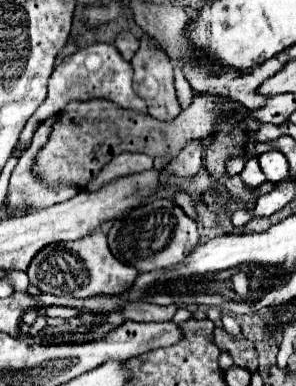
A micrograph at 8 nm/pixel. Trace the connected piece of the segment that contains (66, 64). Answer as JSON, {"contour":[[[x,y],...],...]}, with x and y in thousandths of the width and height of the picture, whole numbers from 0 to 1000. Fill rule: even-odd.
{"contour":[[[318,111],[291,127],[264,127],[243,142],[223,142],[176,184],[169,194],[169,215],[162,215],[162,251],[155,262],[128,277],[108,303],[91,313],[74,337],[57,378],[88,386],[101,378],[115,342],[122,339],[132,313],[155,313],[176,298],[189,298],[203,282],[216,282],[216,272],[243,256],[311,256],[311,251],[358,251],[378,256],[385,267],[412,272],[419,282],[466,285],[473,293],[500,293],[486,256],[473,256],[453,231],[446,231],[446,194],[453,179],[446,168],[399,137],[399,127],[385,117],[358,117],[358,111]]]}

